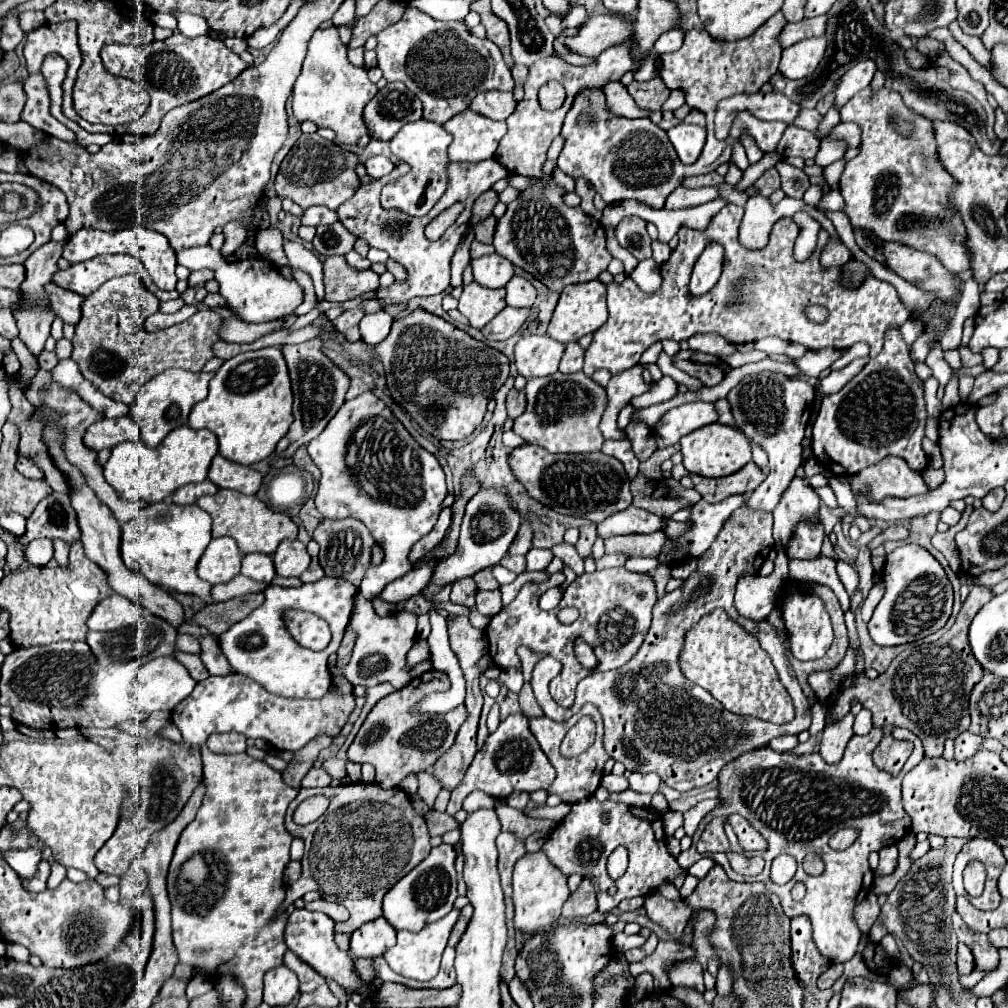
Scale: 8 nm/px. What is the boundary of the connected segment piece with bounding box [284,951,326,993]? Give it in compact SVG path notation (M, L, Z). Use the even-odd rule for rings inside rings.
M288 951L288 955L284 957L284 965L288 969L292 969L298 975L300 981L300 993L308 993L318 989L320 985L324 985L324 977L320 977L312 967L308 967L308 963L304 963L302 959L298 959L296 955L292 955L292 951Z

